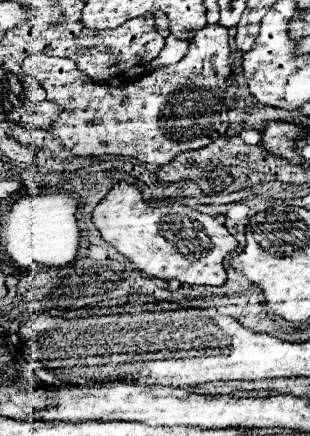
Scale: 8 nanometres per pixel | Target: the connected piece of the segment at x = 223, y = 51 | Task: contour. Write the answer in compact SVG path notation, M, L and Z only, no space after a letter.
M206 26L196 32L188 54L164 68L130 78L122 86L88 82L72 60L34 54L28 58L32 76L44 86L48 100L62 108L48 132L74 156L130 156L140 162L164 166L178 154L204 148L228 128L224 102L230 76L228 30Z

